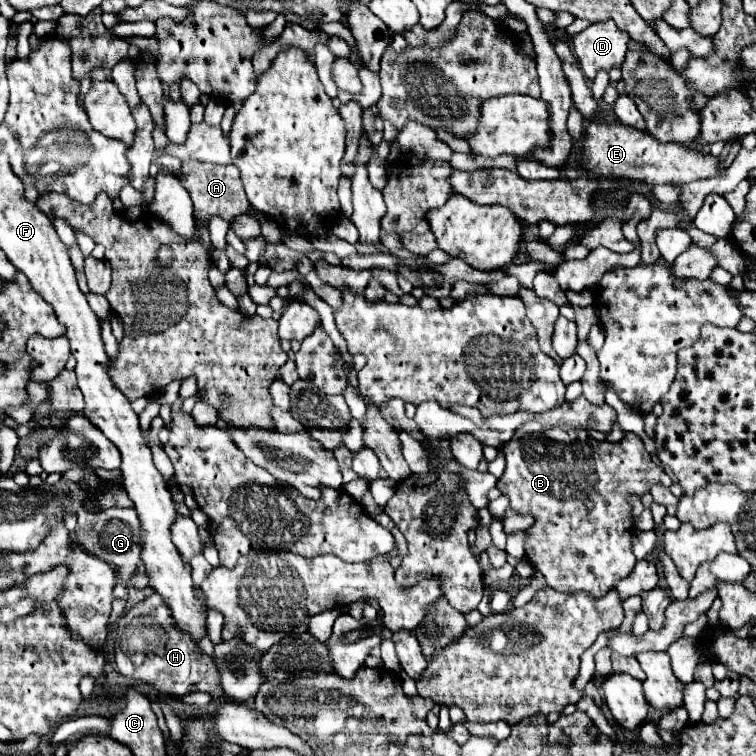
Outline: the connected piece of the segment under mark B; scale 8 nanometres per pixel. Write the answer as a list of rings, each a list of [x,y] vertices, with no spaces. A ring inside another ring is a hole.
[[[531,420],[523,424],[507,444],[503,444],[501,452],[507,468],[497,482],[497,488],[511,500],[511,508],[517,514],[531,514],[535,518],[533,526],[525,530],[525,556],[545,576],[547,586],[565,594],[585,590],[599,598],[631,574],[637,558],[631,550],[635,528],[629,500],[631,496],[641,498],[653,484],[663,484],[665,488],[673,484],[663,468],[653,464],[643,440],[635,432],[625,432],[621,442],[613,444],[609,440],[599,442],[591,438],[585,428],[571,428],[567,424],[543,428],[539,422]],[[589,500],[593,502],[591,510],[585,506]]]

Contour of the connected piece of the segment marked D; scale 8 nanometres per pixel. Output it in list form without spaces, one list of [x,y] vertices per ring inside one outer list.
[[[613,20],[597,22],[573,36],[575,56],[583,74],[593,80],[597,70],[621,68],[627,54],[627,32],[619,30]]]

